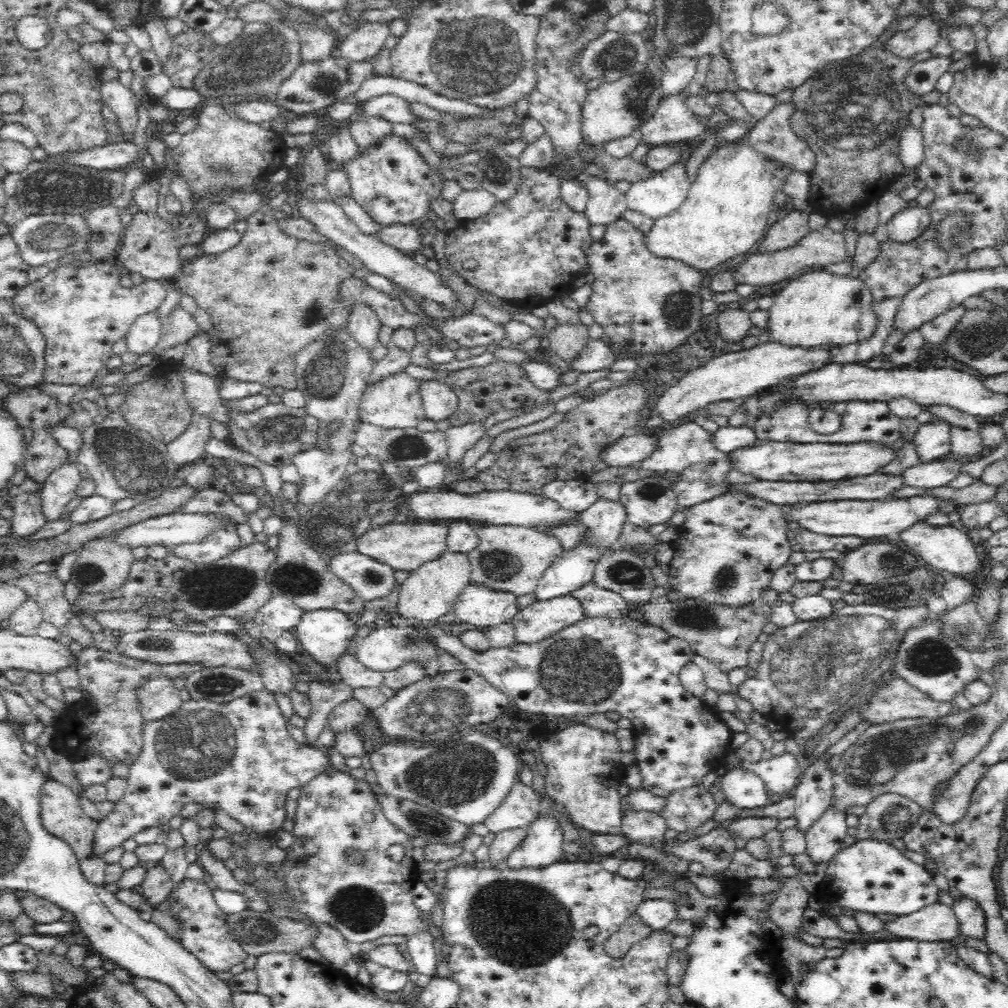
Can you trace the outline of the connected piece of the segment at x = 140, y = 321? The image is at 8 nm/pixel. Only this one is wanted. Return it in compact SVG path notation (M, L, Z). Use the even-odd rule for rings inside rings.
M156 311L140 316L125 335L127 351L142 356L148 354L160 340L162 320Z

